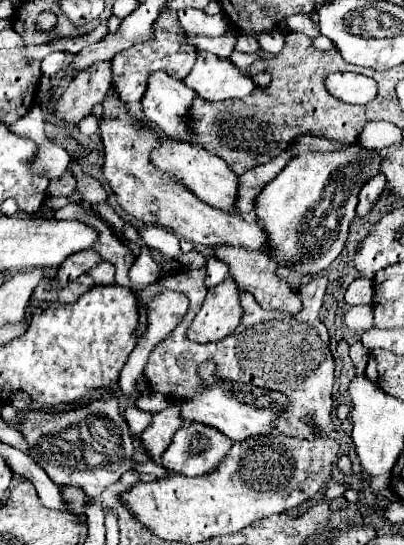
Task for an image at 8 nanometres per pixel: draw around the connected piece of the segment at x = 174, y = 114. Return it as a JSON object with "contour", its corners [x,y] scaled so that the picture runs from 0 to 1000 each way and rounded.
{"contour":[[[389,130],[369,141],[349,193],[364,222],[394,233],[403,251],[468,259],[483,244],[473,244],[473,215],[463,215],[463,200],[473,200],[473,185],[483,185],[483,178],[488,171],[478,163],[413,134]]]}

